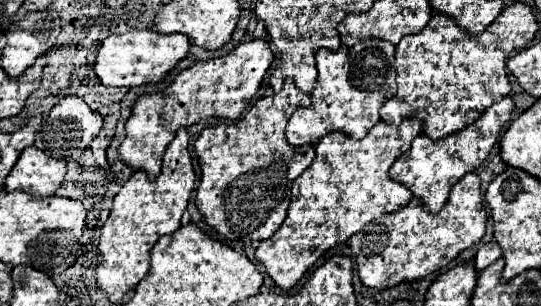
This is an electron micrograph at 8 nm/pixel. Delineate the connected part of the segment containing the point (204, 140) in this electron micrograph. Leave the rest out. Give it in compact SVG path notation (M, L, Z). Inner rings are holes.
M286 78L280 92L260 98L248 110L248 114L240 118L240 122L208 126L196 138L194 148L202 172L200 186L196 190L196 206L204 214L208 226L216 228L226 240L266 240L284 222L290 206L290 182L298 178L316 156L312 144L290 146L286 140L288 118L298 106L310 106L310 94L304 94L300 88L296 88L292 78Z

